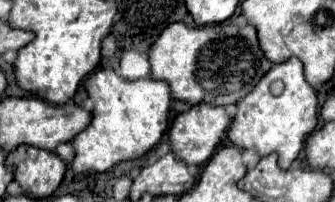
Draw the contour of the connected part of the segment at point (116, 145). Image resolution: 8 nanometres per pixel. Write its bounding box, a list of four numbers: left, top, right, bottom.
[72,68,172,172]

